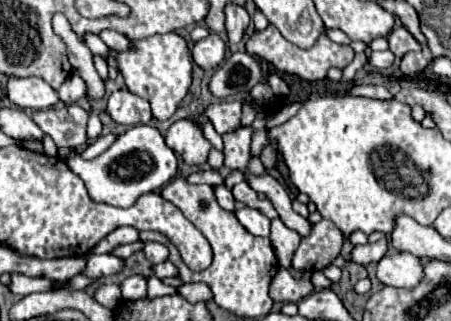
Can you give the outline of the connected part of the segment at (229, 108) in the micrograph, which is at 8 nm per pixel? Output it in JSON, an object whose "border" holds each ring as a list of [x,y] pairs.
{"border":[[[234,100],[234,102],[220,102],[220,104],[212,104],[208,106],[208,110],[204,112],[204,118],[208,118],[218,134],[224,132],[232,132],[240,126],[240,118],[242,118],[242,106],[244,100]]]}

